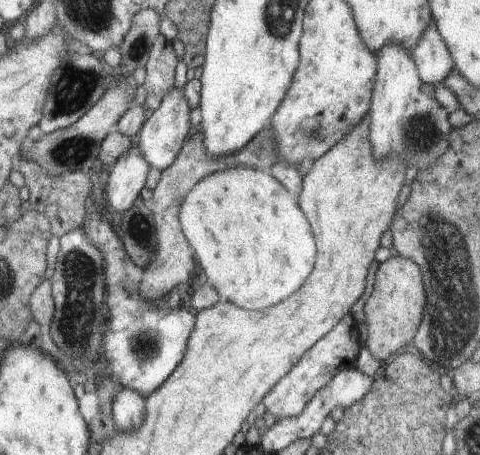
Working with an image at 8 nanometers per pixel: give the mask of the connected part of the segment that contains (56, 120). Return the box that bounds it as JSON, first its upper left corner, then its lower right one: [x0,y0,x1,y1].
[37,52,113,135]

